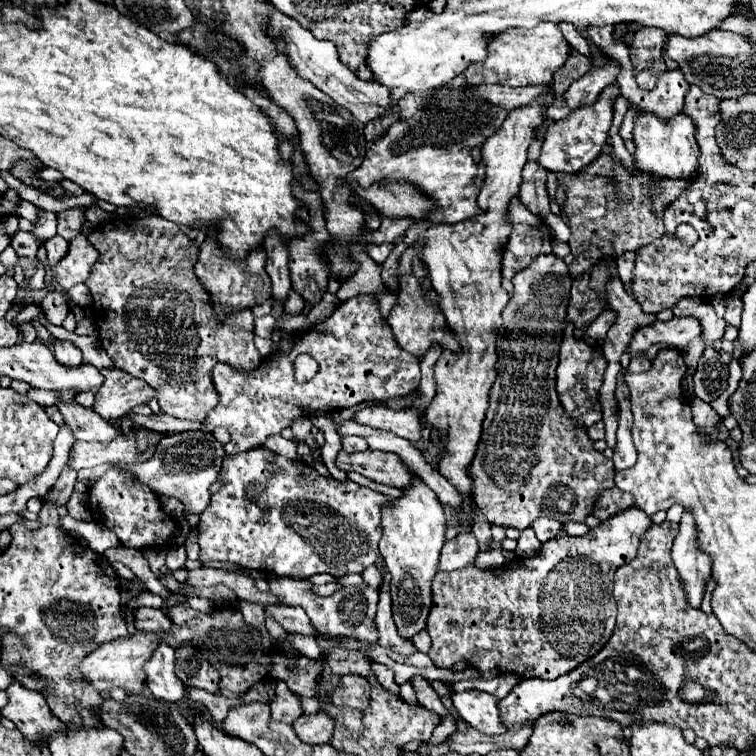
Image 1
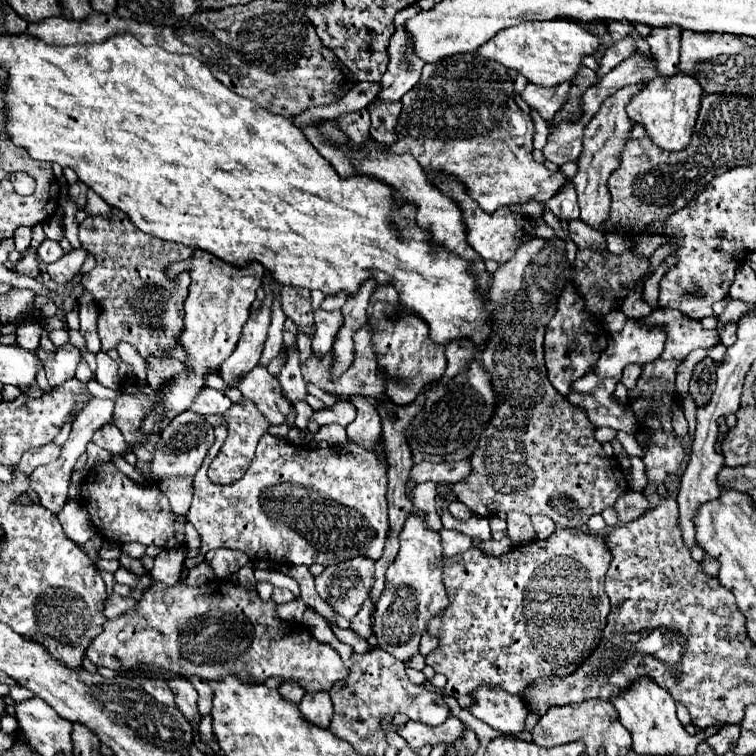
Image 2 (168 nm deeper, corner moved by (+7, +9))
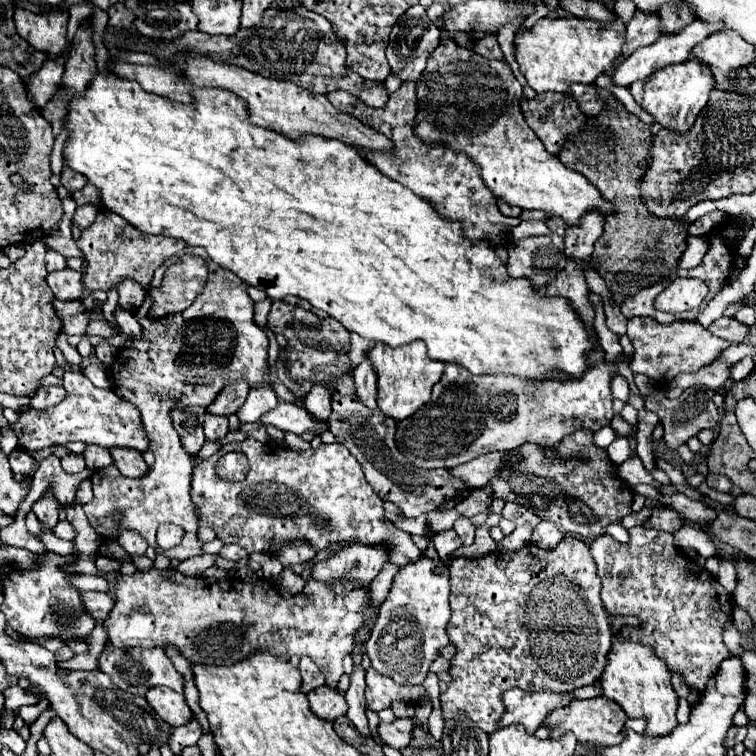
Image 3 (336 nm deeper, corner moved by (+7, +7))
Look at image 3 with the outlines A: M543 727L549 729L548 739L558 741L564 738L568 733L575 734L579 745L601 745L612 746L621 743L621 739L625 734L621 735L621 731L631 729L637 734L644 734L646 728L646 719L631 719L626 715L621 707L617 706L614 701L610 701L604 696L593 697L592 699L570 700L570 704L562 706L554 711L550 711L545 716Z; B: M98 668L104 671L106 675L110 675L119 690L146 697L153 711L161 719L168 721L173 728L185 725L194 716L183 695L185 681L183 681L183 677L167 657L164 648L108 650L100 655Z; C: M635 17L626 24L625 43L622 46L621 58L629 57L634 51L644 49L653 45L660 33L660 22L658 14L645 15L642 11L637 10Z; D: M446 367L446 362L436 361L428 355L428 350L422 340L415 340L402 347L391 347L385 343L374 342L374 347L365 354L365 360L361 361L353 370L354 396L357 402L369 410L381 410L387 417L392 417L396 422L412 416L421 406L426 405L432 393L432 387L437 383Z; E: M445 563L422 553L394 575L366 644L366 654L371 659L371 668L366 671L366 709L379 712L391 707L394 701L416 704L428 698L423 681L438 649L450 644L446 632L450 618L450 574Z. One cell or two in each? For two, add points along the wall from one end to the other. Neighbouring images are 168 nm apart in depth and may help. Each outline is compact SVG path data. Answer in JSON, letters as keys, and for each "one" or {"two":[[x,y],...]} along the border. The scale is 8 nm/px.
{"A":"one","B":{"two":[[182,694],[171,688],[157,685],[151,686],[144,695]]},"C":"one","D":{"two":[[365,357],[376,375],[376,403],[379,409]]},"E":{"two":[[371,667],[390,676],[397,683],[421,685]]}}

